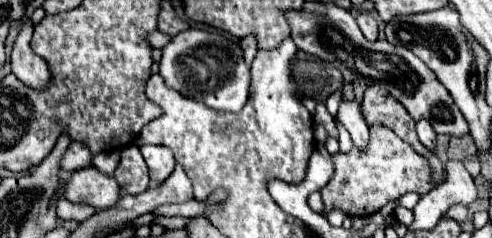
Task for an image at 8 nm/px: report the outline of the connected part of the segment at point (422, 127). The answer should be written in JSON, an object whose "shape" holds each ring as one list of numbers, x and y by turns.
{"shape":[[425,118,417,120,417,134,419,134,419,140,423,142,423,146,427,146,427,148,435,148,437,136,435,136,433,128,429,126,429,120,425,120]]}

